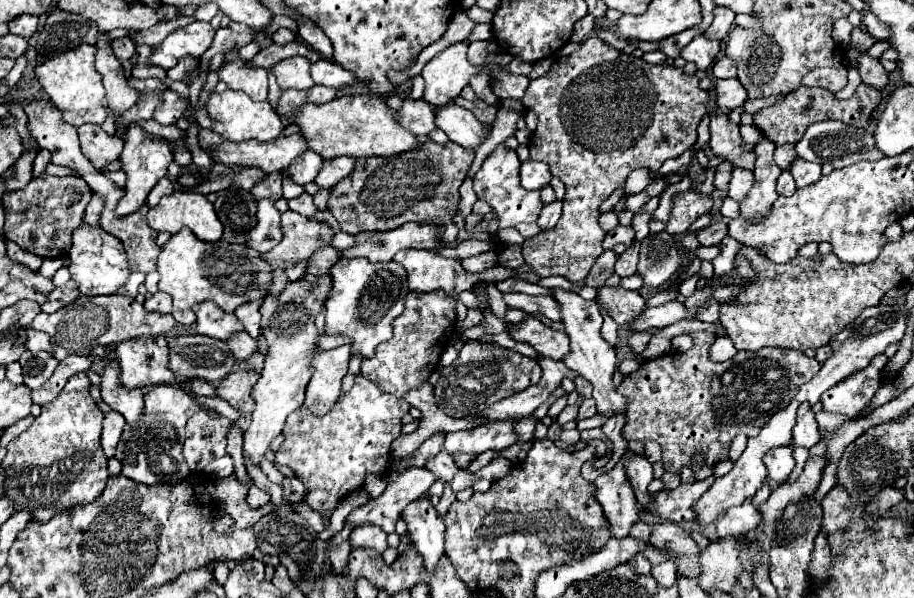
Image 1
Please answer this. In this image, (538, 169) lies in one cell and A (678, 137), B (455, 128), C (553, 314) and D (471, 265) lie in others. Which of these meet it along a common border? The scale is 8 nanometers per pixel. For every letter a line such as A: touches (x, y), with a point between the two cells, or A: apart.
A: touches (544, 163)
B: apart
C: apart
D: apart

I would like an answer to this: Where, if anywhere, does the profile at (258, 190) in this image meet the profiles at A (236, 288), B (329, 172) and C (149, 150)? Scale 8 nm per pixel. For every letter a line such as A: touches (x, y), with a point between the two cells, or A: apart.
A: apart
B: apart
C: apart

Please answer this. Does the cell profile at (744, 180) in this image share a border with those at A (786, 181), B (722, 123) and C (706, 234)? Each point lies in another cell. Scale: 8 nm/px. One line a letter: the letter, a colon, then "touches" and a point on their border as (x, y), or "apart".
A: apart
B: touches (743, 168)
C: apart

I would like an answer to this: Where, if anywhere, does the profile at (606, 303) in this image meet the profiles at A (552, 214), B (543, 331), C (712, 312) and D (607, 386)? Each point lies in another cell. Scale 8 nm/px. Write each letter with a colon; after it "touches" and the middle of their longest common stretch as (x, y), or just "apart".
A: apart
B: apart
C: apart
D: touches (597, 305)

